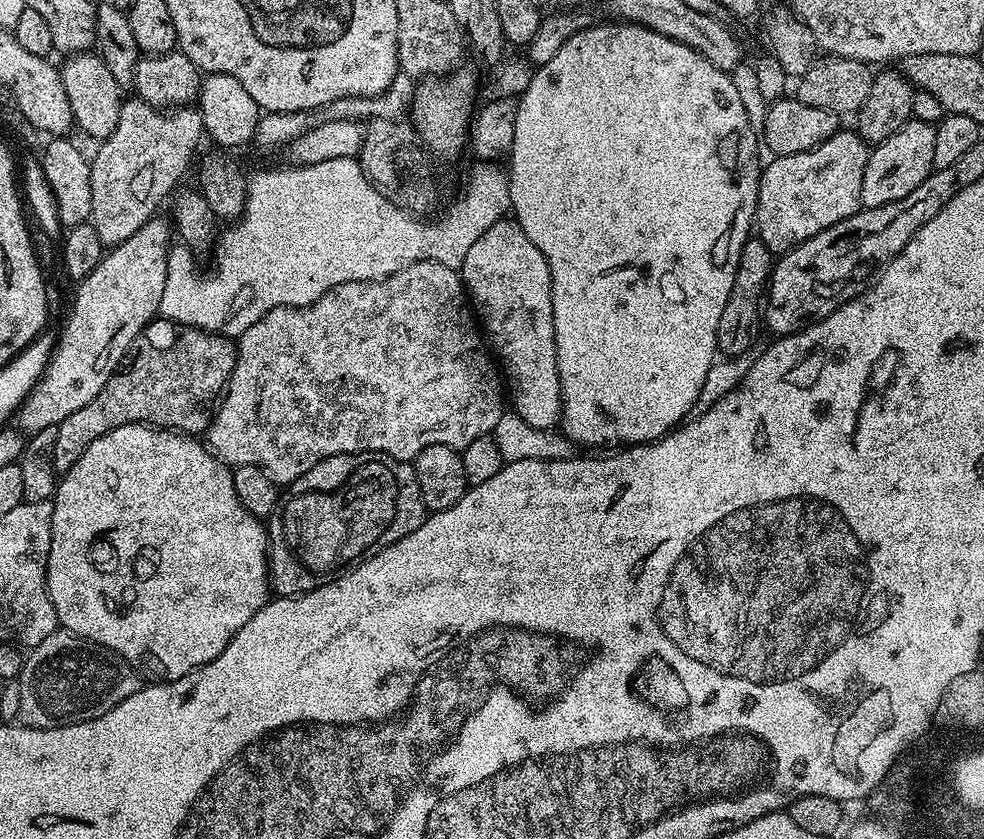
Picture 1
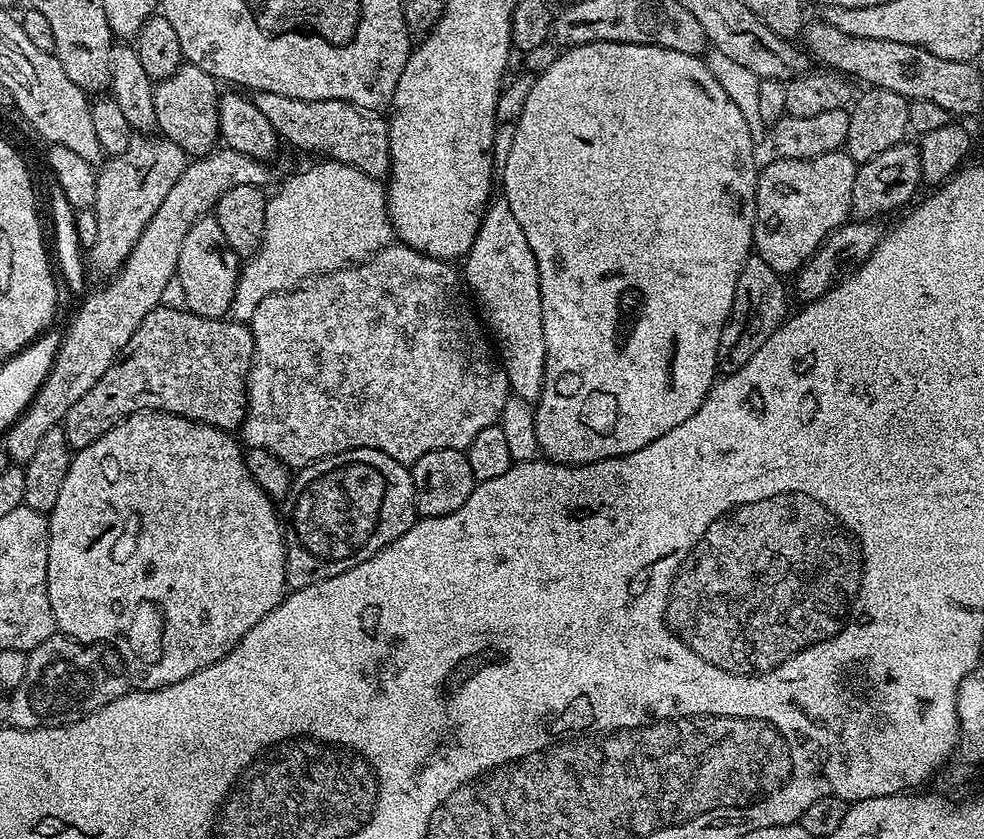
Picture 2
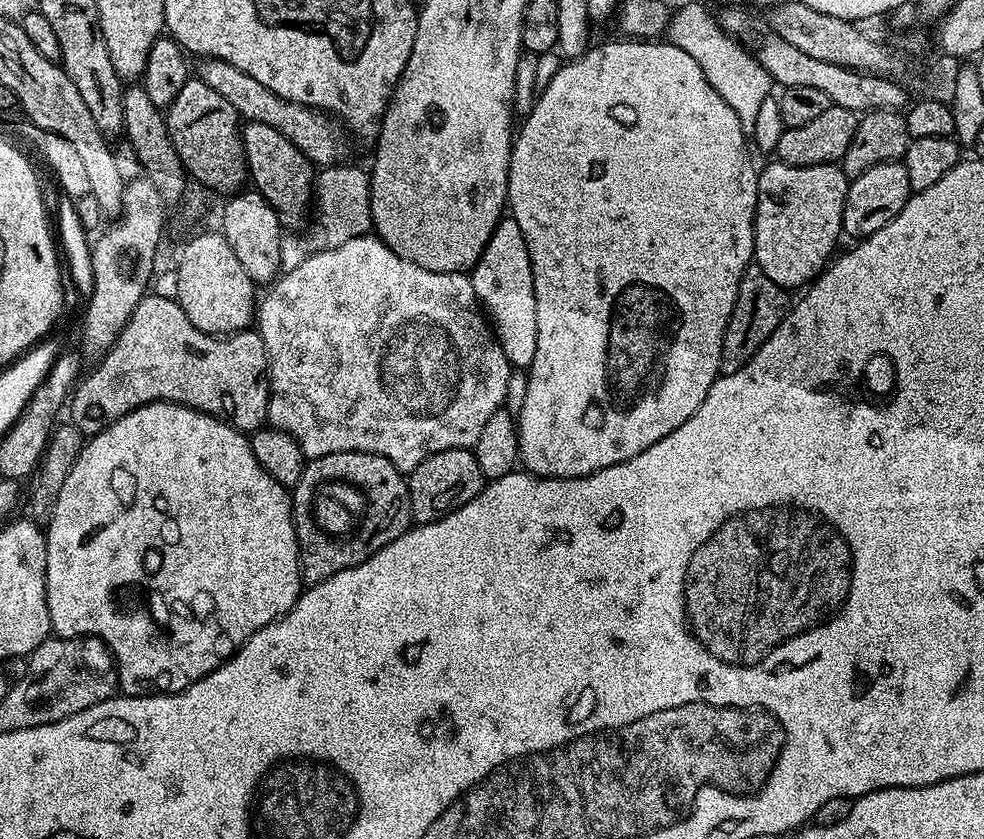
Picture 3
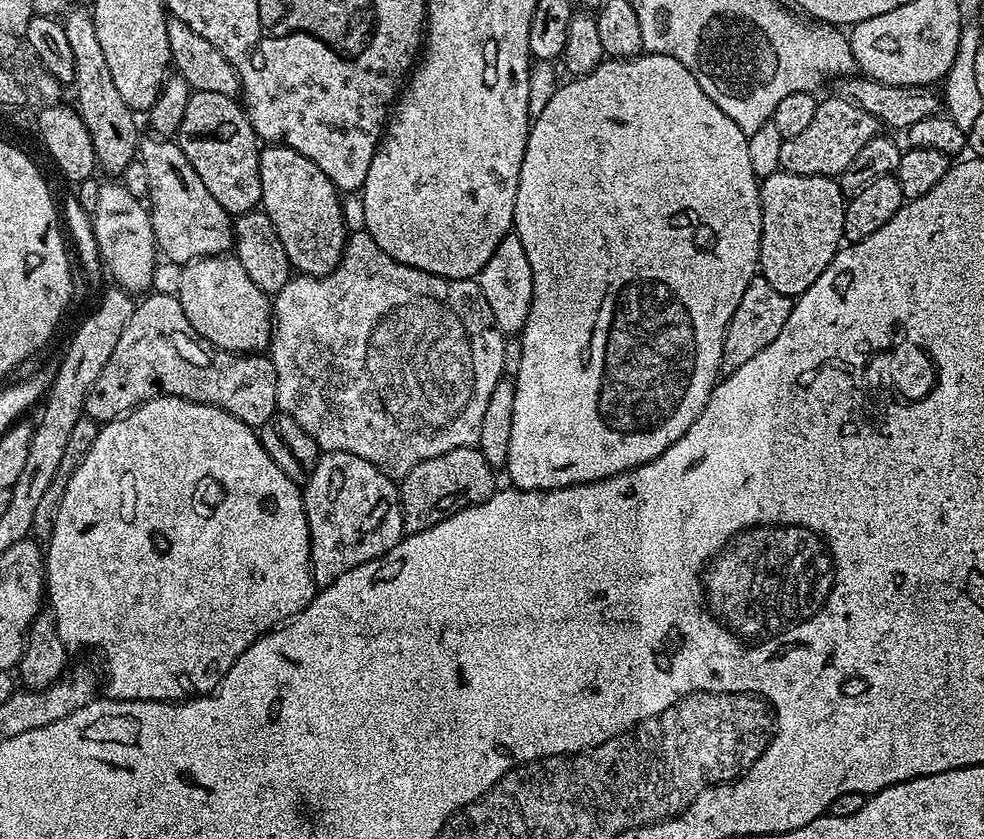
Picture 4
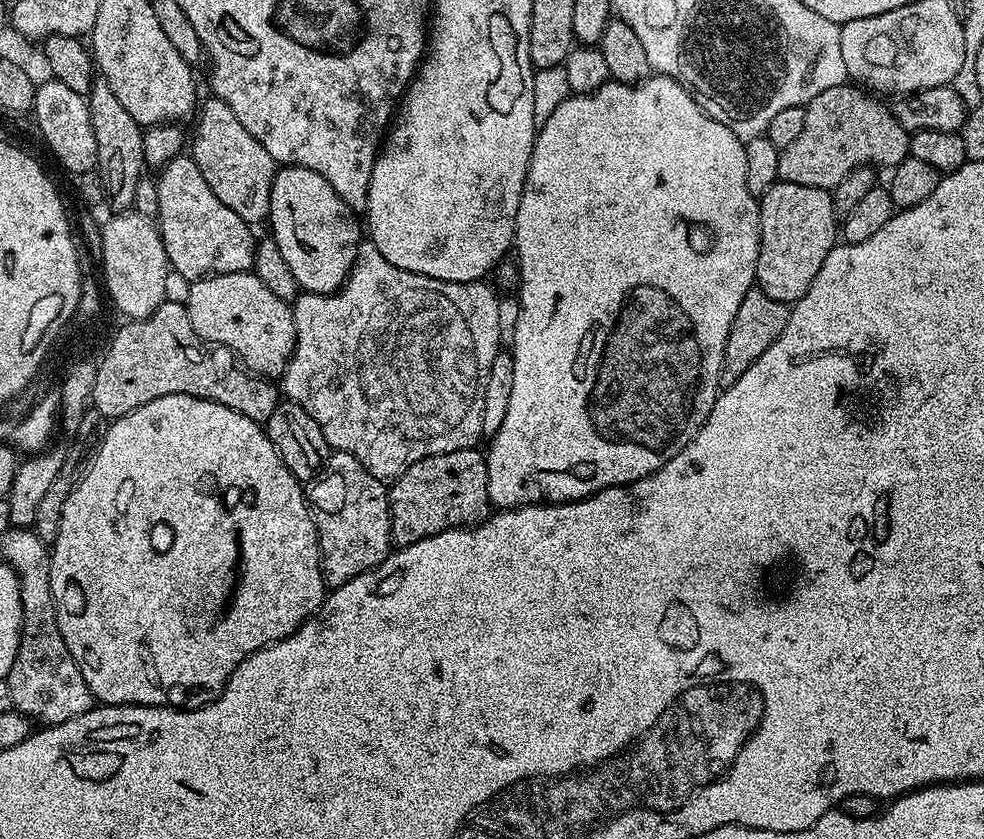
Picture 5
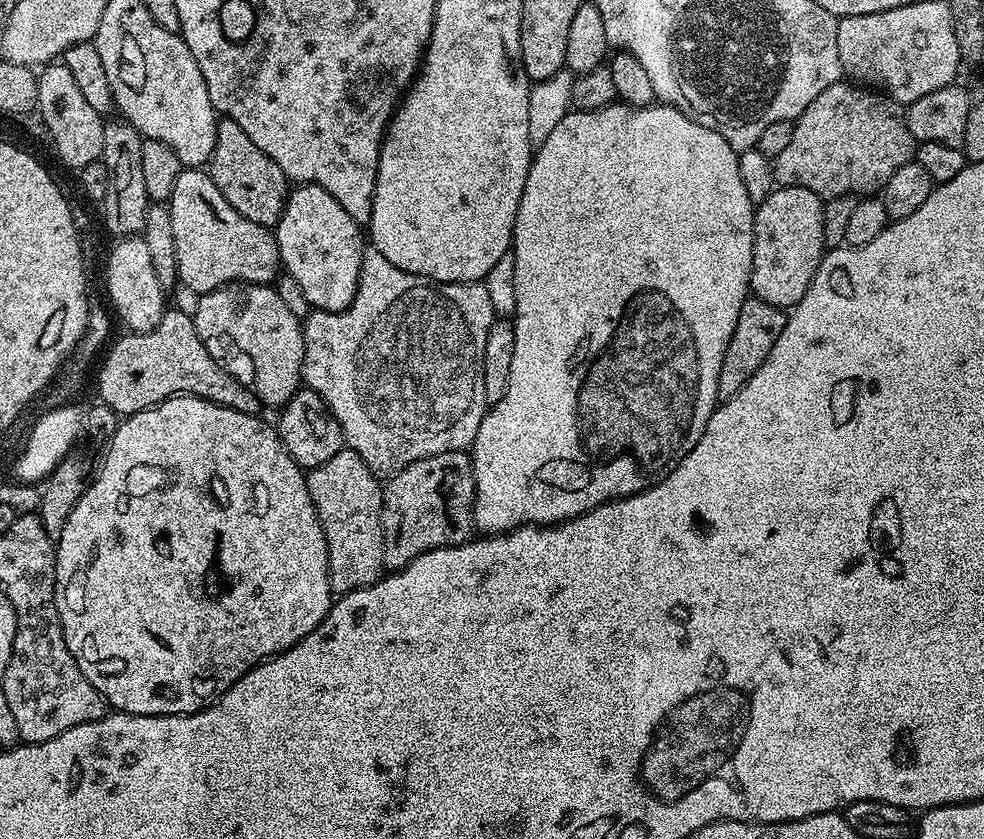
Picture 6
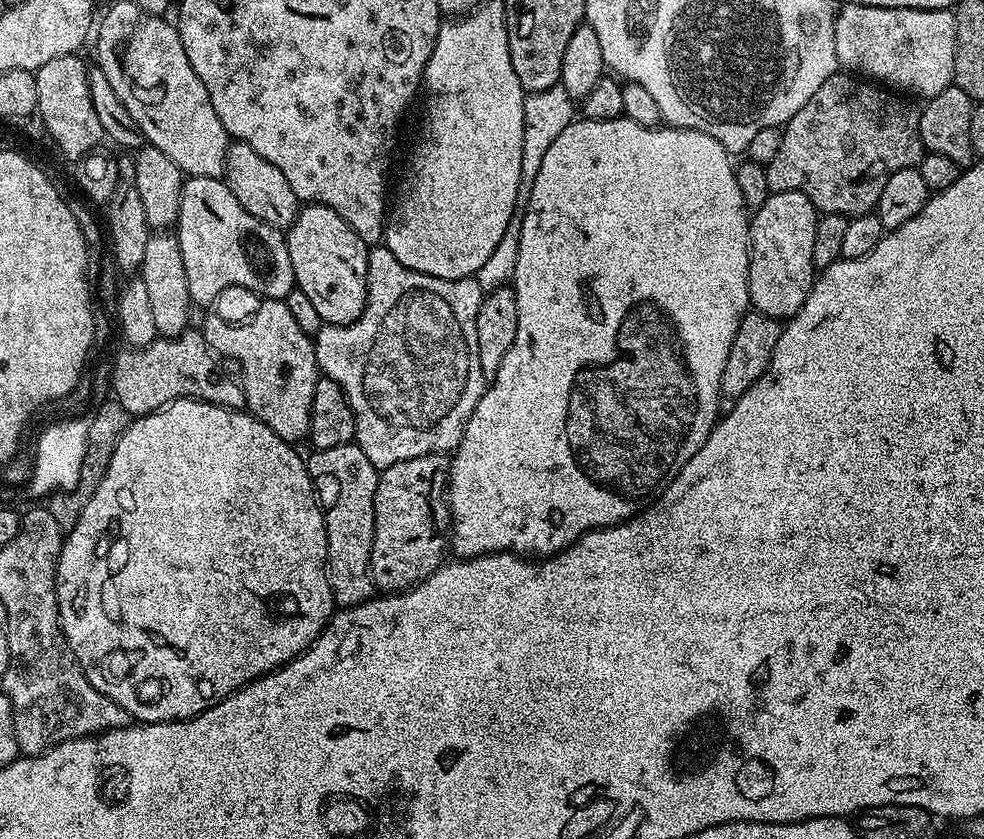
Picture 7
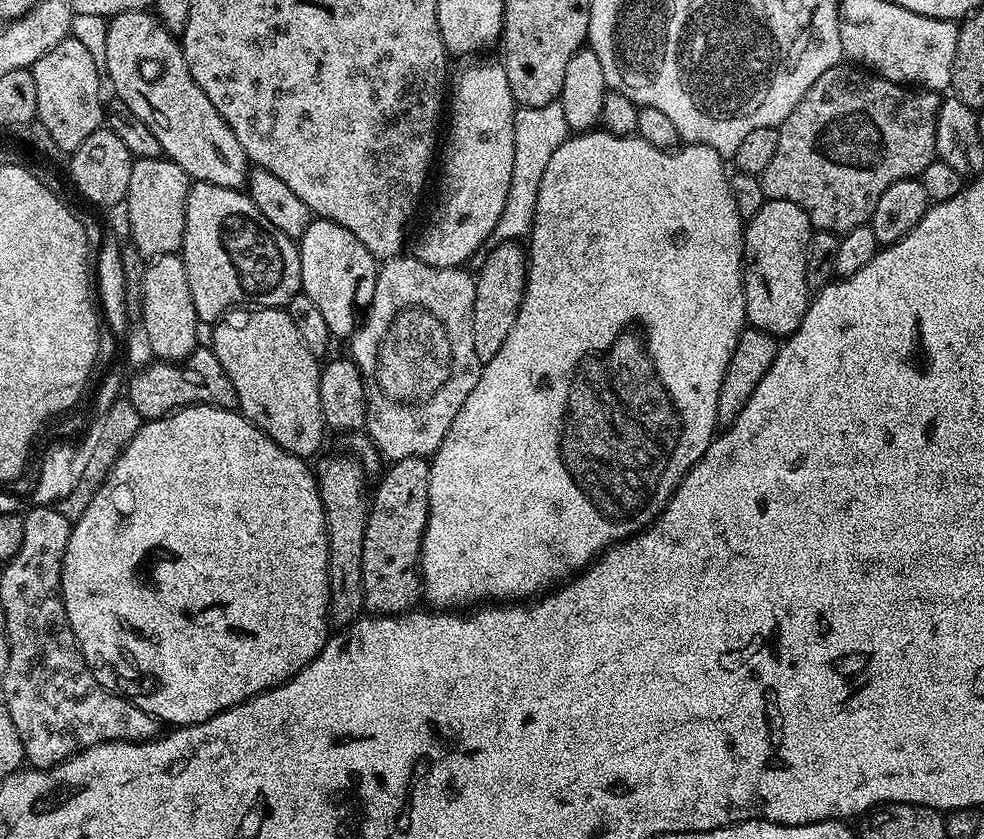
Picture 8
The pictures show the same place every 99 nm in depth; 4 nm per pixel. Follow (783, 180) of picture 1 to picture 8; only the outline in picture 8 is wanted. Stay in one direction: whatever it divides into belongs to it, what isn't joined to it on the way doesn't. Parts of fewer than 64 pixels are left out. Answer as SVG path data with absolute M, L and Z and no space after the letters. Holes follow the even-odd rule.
M765 199L758 214L747 221L744 229L744 315L751 327L777 338L787 338L798 330L810 303L806 260L813 233L813 226L802 206L794 206L794 202L785 200Z

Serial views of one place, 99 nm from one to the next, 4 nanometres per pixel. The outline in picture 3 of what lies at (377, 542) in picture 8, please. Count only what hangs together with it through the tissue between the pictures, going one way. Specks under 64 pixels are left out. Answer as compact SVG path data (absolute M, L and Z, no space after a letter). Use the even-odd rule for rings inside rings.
M466 448L442 450L426 458L410 473L407 482L408 501L416 524L429 524L446 518L446 514L466 506L466 502L477 496L486 483L482 470L478 470L475 451Z

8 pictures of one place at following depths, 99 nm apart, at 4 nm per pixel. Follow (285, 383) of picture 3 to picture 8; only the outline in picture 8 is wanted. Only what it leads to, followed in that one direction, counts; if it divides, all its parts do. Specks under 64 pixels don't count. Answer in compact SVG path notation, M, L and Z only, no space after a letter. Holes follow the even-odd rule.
M412 254L393 256L392 259L383 261L379 265L372 305L368 307L360 327L350 337L350 343L352 343L350 359L360 371L360 377L364 379L366 435L371 440L372 447L380 453L385 461L395 462L411 456L431 457L432 453L438 450L438 446L442 446L442 438L446 438L446 430L450 430L450 422L454 422L458 410L462 410L462 402L466 402L470 390L474 390L474 386L478 382L482 365L478 354L474 354L474 330L472 329L476 282L471 271L469 273L464 271L468 270L463 267L435 268L434 266L426 266L426 262L416 259L415 255Z

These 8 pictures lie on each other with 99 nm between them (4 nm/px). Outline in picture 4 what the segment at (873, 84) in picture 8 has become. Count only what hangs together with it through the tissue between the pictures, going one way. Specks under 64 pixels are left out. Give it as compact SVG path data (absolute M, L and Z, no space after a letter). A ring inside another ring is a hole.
M832 94L829 100L821 99L814 110L814 119L810 126L798 134L798 138L783 141L781 146L780 167L790 174L807 176L839 177L846 170L854 156L881 131L882 125L866 110L856 104L843 100L838 94Z

